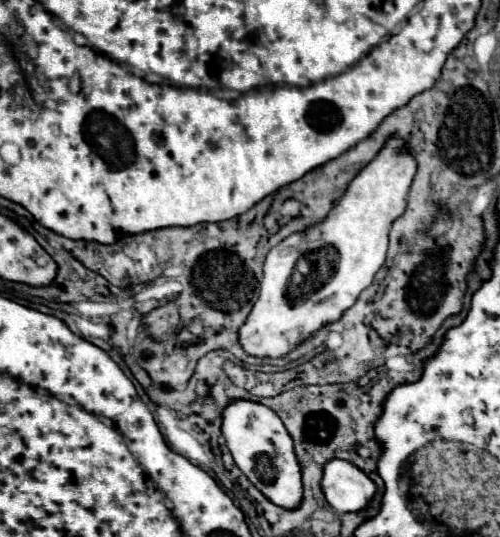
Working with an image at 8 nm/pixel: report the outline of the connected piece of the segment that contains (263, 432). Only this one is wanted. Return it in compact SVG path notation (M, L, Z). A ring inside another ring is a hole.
M239 399L225 407L221 431L227 439L227 447L237 467L269 501L283 509L297 509L297 505L301 505L303 499L301 467L295 457L293 441L277 413L273 413L269 407L261 403Z

